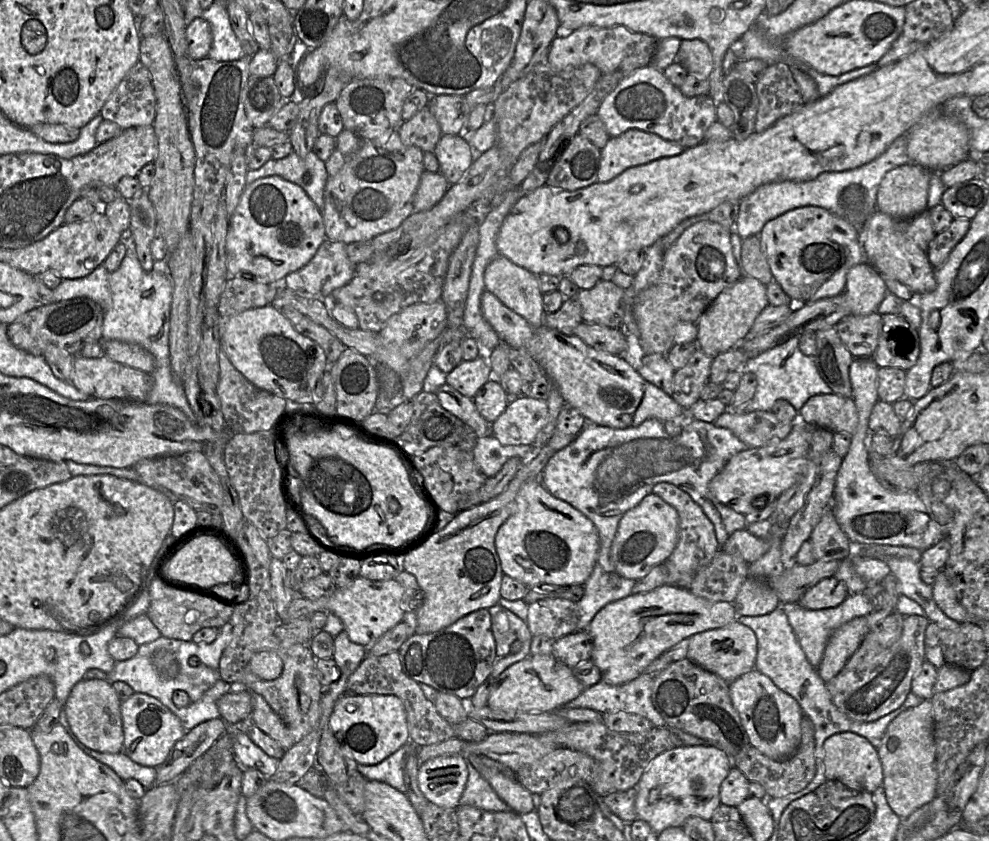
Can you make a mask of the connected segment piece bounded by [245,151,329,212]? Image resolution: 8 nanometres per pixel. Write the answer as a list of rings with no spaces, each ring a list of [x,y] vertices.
[[[311,151],[304,158],[291,152],[282,159],[270,159],[257,170],[249,170],[246,174],[246,185],[255,180],[279,176],[300,186],[322,212],[324,207],[324,190],[328,178],[325,162]]]

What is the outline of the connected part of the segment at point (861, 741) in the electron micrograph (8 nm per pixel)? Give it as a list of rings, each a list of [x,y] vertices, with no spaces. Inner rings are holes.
[[[840,732],[824,742],[824,773],[829,781],[839,781],[850,789],[874,793],[883,783],[883,771],[877,749],[864,737]]]

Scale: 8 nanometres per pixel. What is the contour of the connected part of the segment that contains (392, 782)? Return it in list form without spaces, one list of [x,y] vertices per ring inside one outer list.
[[[409,740],[407,744],[376,765],[358,764],[357,771],[367,780],[384,782],[398,791],[406,793],[404,779],[406,759],[410,752],[419,748]]]

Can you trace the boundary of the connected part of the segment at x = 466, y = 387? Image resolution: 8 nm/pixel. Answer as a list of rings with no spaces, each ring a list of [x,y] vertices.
[[[488,354],[471,361],[462,361],[446,375],[446,383],[462,395],[474,398],[478,390],[493,377]]]

